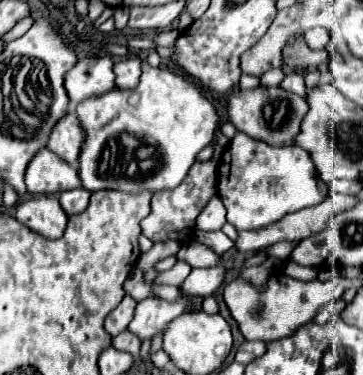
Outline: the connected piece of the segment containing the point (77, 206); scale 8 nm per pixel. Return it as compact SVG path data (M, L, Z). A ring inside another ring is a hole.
M74 189L74 191L60 193L60 205L68 217L82 213L88 205L88 199L90 199L90 193L86 189Z

